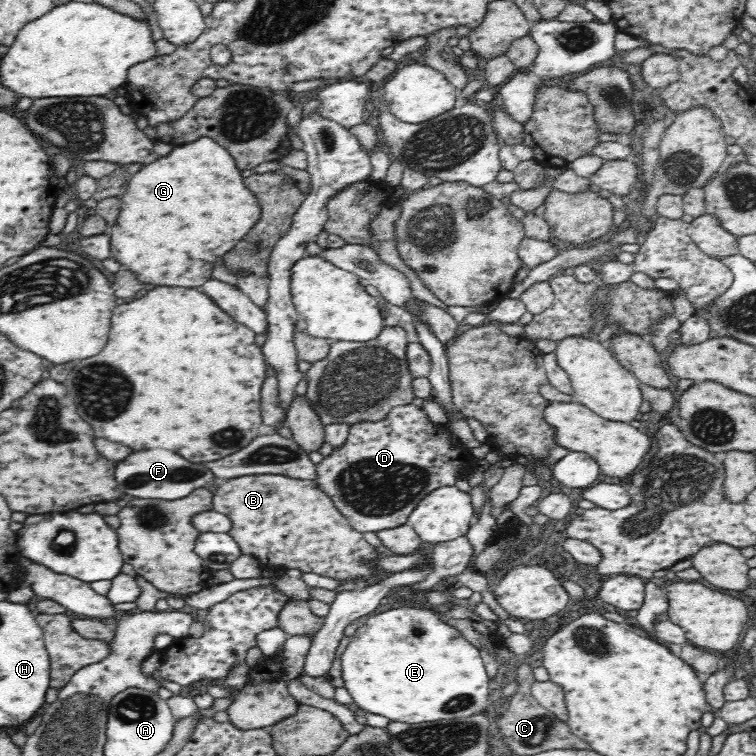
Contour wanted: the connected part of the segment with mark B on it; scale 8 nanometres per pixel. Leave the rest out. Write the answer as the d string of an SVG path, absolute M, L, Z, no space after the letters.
M254 474L248 476L239 476L238 478L229 478L228 480L217 482L218 486L214 486L216 490L213 490L213 509L216 512L225 514L231 521L231 529L227 532L238 544L241 550L241 554L247 554L256 558L260 564L266 569L290 569L298 568L300 572L314 572L314 574L320 574L320 576L328 576L328 578L334 578L334 580L354 580L354 578L364 578L364 580L382 580L384 576L378 572L378 569L370 567L368 563L370 560L376 560L383 550L372 546L364 539L364 533L354 530L350 526L348 519L336 508L336 505L332 502L332 499L324 494L318 487L317 483L313 480L300 480L296 478L290 478L281 474Z

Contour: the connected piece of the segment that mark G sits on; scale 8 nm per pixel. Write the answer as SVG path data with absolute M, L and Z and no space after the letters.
M204 136L196 142L176 146L170 156L160 158L133 174L128 190L120 196L122 212L116 224L110 226L112 230L109 228L112 256L144 284L196 288L212 278L214 264L258 224L262 206L257 196L246 188L233 156L212 138Z

